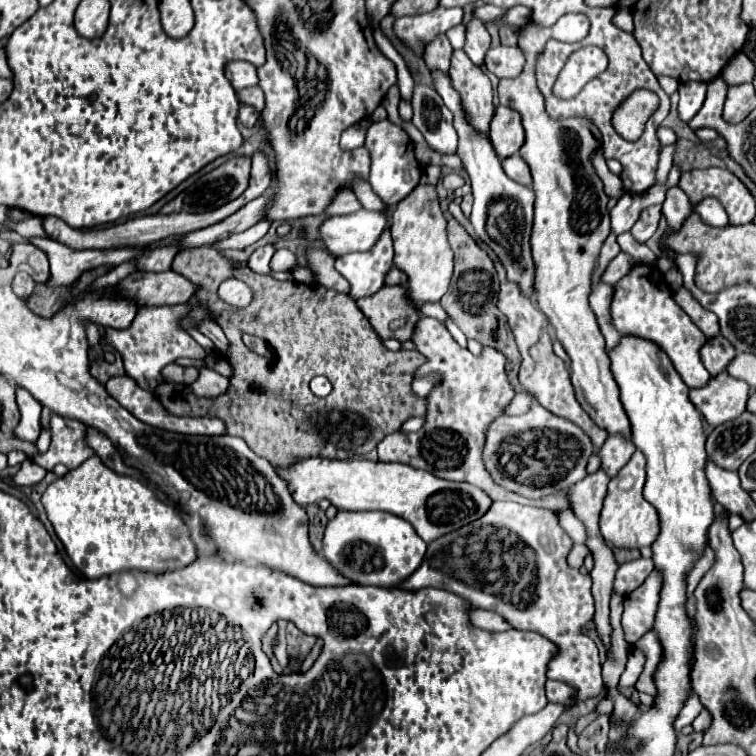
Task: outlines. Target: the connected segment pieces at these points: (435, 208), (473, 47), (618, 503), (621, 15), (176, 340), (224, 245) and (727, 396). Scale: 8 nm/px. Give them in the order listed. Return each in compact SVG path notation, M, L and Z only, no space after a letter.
M415 187L407 199L395 205L391 215L391 235L395 243L393 263L407 275L407 299L421 311L423 303L437 303L449 289L453 273L453 251L447 241L445 217L439 207L435 187Z
M471 19L465 25L465 29L464 51L475 65L482 66L489 50L491 37L479 19Z
M635 451L627 467L619 471L615 479L609 483L607 497L603 501L603 511L601 511L601 535L603 539L613 545L613 547L623 547L623 549L643 549L649 547L657 535L659 535L659 517L657 511L651 503L643 499L643 485L645 485L645 455L641 451Z
M619 7L619 9L617 9L617 15L615 15L615 23L619 23L619 27L621 27L623 31L627 31L627 33L631 33L631 31L635 29L631 11L627 11L627 9L623 9L623 7Z
M187 303L175 307L143 307L129 329L125 331L107 329L107 341L121 353L127 375L135 377L139 387L143 389L147 387L149 391L153 391L163 381L161 369L179 357L203 359L207 355L205 349L187 331L179 327L179 319L185 317L187 311L189 311Z
M263 220L242 233L231 235L231 237L223 239L223 241L215 244L213 247L219 251L233 248L244 249L261 239L269 230L271 223L270 220Z
M725 371L711 377L705 387L689 391L691 403L709 427L717 427L739 417L745 411L747 397L749 385L733 379Z

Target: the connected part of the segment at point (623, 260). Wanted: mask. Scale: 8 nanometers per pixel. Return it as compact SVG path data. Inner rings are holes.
M619 253L609 265L607 265L607 269L603 271L603 275L601 275L601 283L607 283L607 285L613 285L613 283L617 283L627 271L629 271L629 267L633 267L635 265L635 261L627 255L627 253Z

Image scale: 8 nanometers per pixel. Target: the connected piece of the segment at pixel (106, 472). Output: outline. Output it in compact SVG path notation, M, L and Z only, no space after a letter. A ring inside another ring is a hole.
M97 455L53 481L45 489L41 503L69 559L87 579L121 571L159 575L187 567L197 559L181 515L161 501L149 485L129 475L117 475Z

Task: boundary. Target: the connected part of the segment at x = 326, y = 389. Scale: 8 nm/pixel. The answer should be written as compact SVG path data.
M313 377L311 379L311 383L309 383L309 387L311 387L311 391L317 395L317 397L327 397L329 393L331 393L331 383L329 383L329 379L327 377Z

